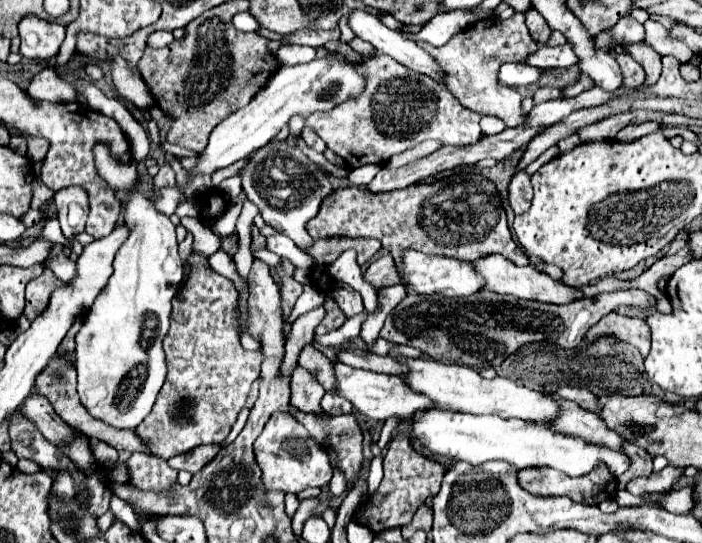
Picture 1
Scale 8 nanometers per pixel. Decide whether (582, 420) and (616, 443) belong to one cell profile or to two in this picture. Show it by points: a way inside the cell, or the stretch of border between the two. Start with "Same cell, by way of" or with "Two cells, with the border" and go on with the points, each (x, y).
Same cell, by way of (593, 425)

